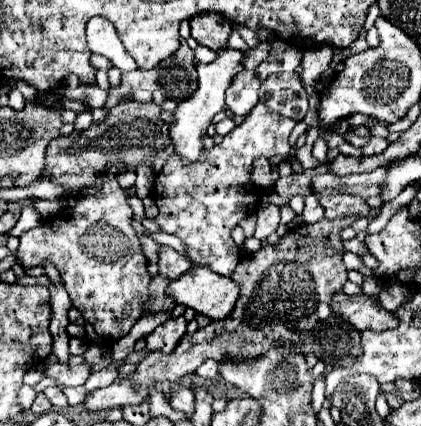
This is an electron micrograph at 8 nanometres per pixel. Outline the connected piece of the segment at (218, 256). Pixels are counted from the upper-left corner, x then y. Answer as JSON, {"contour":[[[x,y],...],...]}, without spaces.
{"contour":[[[259,102],[253,108],[253,112],[247,116],[245,122],[235,126],[233,132],[229,132],[211,150],[205,150],[203,156],[197,162],[181,160],[177,154],[167,158],[163,170],[157,174],[155,184],[153,184],[153,200],[155,200],[157,208],[159,208],[159,214],[157,214],[155,220],[161,226],[163,232],[175,234],[185,242],[187,256],[195,264],[207,264],[221,276],[231,276],[233,274],[233,270],[235,270],[235,266],[239,262],[239,248],[231,238],[231,230],[233,230],[235,224],[239,224],[245,216],[249,216],[259,206],[259,202],[263,200],[263,194],[265,194],[261,188],[257,188],[251,182],[253,162],[259,156],[265,156],[265,158],[271,158],[273,154],[289,156],[289,150],[291,150],[289,134],[293,130],[293,126],[295,126],[295,120],[285,118],[285,116],[269,110],[265,104]]]}

